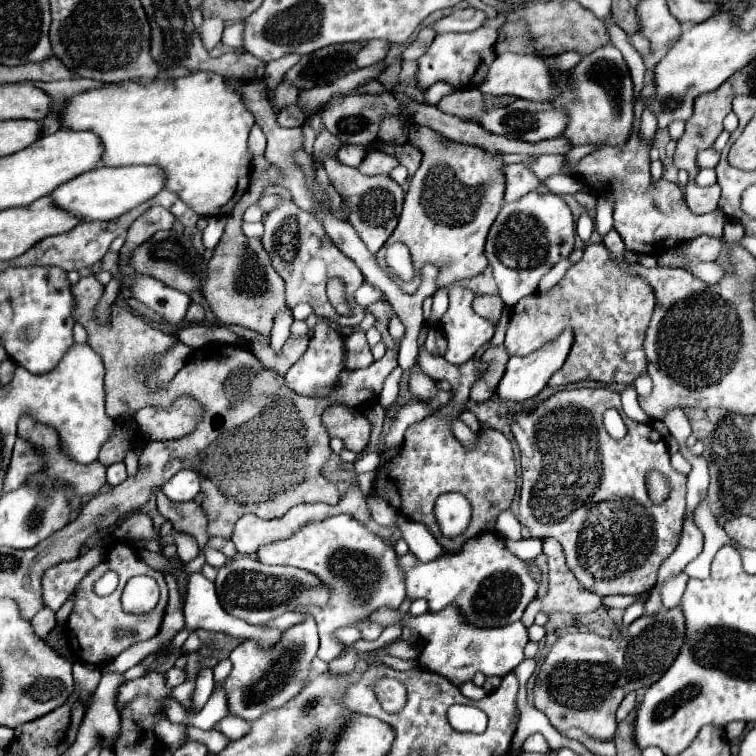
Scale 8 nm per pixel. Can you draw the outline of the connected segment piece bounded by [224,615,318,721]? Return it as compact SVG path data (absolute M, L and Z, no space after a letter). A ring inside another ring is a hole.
M306 615L302 623L288 627L278 645L272 645L272 649L264 649L262 645L256 645L256 641L244 641L232 651L232 673L224 681L230 713L246 721L254 721L266 711L282 707L302 691L306 681L312 677L312 659L316 657L318 649L318 633L316 629L306 631L308 623L314 625L312 615ZM300 633L312 633L314 639L300 637Z

